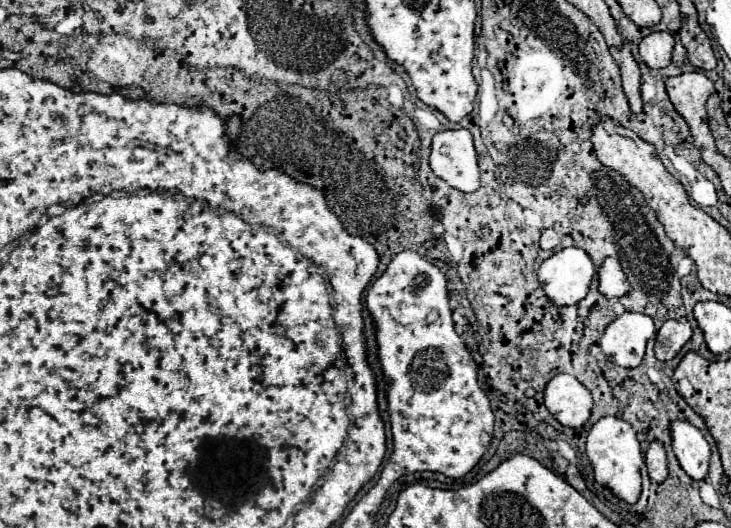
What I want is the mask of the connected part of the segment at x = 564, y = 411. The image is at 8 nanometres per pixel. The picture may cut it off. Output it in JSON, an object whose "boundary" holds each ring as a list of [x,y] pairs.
{"boundary":[[[556,375],[544,391],[544,405],[564,425],[580,429],[590,419],[592,395],[574,375]]]}

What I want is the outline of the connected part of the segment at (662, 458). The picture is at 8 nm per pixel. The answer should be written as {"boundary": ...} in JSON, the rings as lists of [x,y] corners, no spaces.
{"boundary":[[[652,441],[648,451],[646,451],[646,467],[648,467],[648,475],[652,483],[662,483],[668,477],[668,469],[666,469],[666,451],[664,445],[660,441]]]}

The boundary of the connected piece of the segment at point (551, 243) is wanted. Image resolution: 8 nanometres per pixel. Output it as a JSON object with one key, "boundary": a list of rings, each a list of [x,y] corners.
{"boundary":[[[546,229],[546,231],[542,233],[542,237],[540,237],[540,247],[542,247],[544,251],[550,251],[550,249],[556,249],[558,245],[560,245],[558,233],[556,233],[554,229]]]}

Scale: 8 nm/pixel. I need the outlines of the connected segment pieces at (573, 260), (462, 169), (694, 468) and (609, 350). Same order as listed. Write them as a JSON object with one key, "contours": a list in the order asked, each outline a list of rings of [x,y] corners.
{"contours":[[[[568,247],[548,257],[538,269],[538,281],[546,297],[564,307],[576,305],[588,293],[596,269],[586,251]]],[[[468,129],[436,133],[430,147],[430,169],[450,187],[464,193],[476,191],[480,187],[480,171],[472,133]]],[[[674,419],[670,421],[670,437],[672,449],[678,457],[682,469],[692,479],[704,479],[708,473],[708,459],[710,459],[710,445],[704,439],[702,431],[698,431],[692,423]]],[[[626,311],[606,327],[600,337],[600,349],[620,367],[638,367],[644,357],[646,341],[654,335],[654,321],[648,315]]]]}

